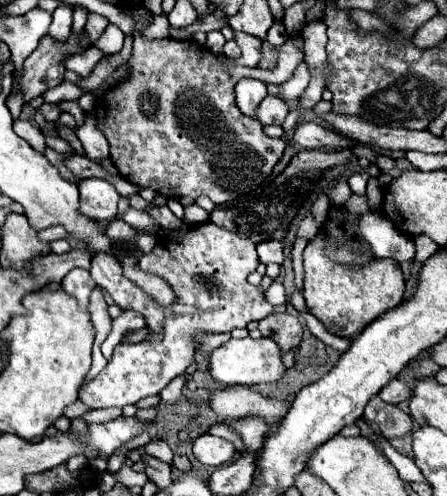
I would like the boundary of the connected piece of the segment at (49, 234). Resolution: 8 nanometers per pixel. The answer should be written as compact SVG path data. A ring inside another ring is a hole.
M51 226L51 228L39 230L37 236L39 236L39 240L43 240L43 242L53 242L53 240L61 240L61 238L65 238L67 232L65 232L65 228L61 228L61 226Z

